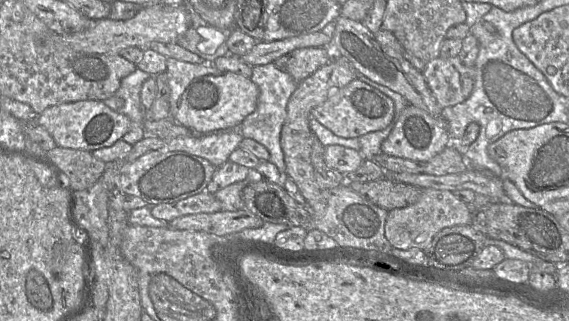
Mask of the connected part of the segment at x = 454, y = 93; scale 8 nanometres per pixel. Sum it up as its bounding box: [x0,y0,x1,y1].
[422,56,475,109]

